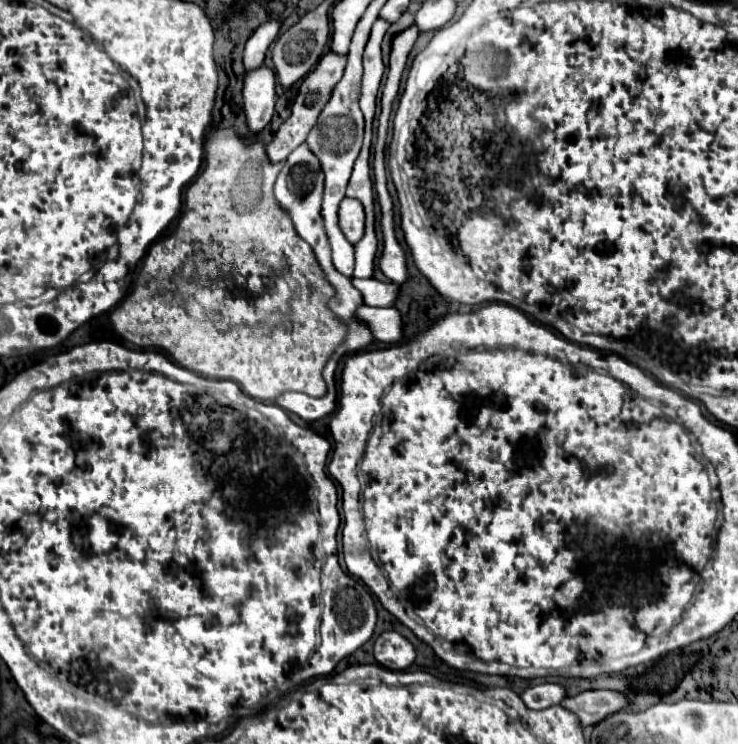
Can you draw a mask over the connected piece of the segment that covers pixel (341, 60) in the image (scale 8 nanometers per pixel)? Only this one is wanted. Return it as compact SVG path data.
M328 51L316 65L314 71L310 71L306 75L306 79L302 81L300 85L300 91L298 91L298 97L292 105L292 115L280 125L278 133L274 135L274 139L268 143L268 157L272 161L284 161L288 157L288 153L292 153L300 143L306 141L310 129L316 125L318 121L318 115L320 111L324 109L324 105L330 101L332 97L332 91L334 87L338 85L338 81L342 79L342 73L344 73L344 67L346 67L346 55L340 55L340 53L334 53L334 51Z

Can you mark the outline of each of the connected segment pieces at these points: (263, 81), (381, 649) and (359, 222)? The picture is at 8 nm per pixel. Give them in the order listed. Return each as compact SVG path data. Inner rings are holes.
M262 65L246 73L244 77L244 113L248 119L248 129L258 133L266 127L274 115L276 103L276 73L274 69Z
M384 631L374 641L374 659L386 669L404 671L414 663L416 651L412 643L400 633Z
M346 197L340 203L340 227L344 229L348 241L356 243L364 237L364 219L364 205L360 201Z

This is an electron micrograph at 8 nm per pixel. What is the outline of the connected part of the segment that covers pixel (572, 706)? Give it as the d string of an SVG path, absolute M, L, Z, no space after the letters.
M592 689L584 691L576 697L568 697L562 703L566 709L576 713L582 721L582 725L596 725L598 721L606 719L612 713L618 713L622 709L632 707L632 699L622 691L612 689Z

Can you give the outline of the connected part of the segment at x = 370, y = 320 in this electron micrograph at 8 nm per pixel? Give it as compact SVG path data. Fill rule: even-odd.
M364 305L358 309L358 317L364 319L368 327L372 327L374 337L382 343L400 343L404 337L400 311L394 307L378 309L378 307Z

